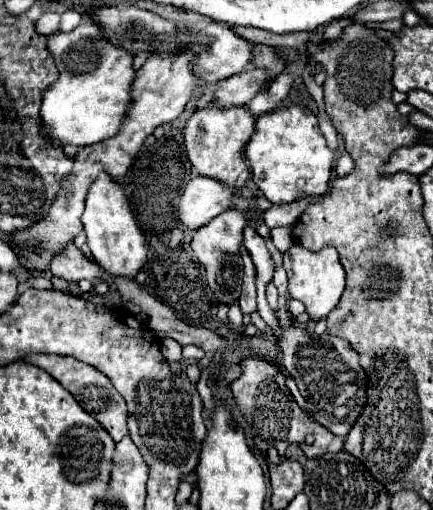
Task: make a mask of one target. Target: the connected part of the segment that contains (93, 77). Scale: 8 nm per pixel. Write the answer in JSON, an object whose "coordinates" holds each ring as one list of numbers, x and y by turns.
{"coordinates":[[82,21,70,33,54,33,46,37,48,51,56,61,60,77,42,97,40,123,44,137,56,147,88,147,110,139,118,133,124,121,124,113,130,103,130,85,134,79,134,59,124,49,114,47,108,39,100,37,100,33,100,25]]}

